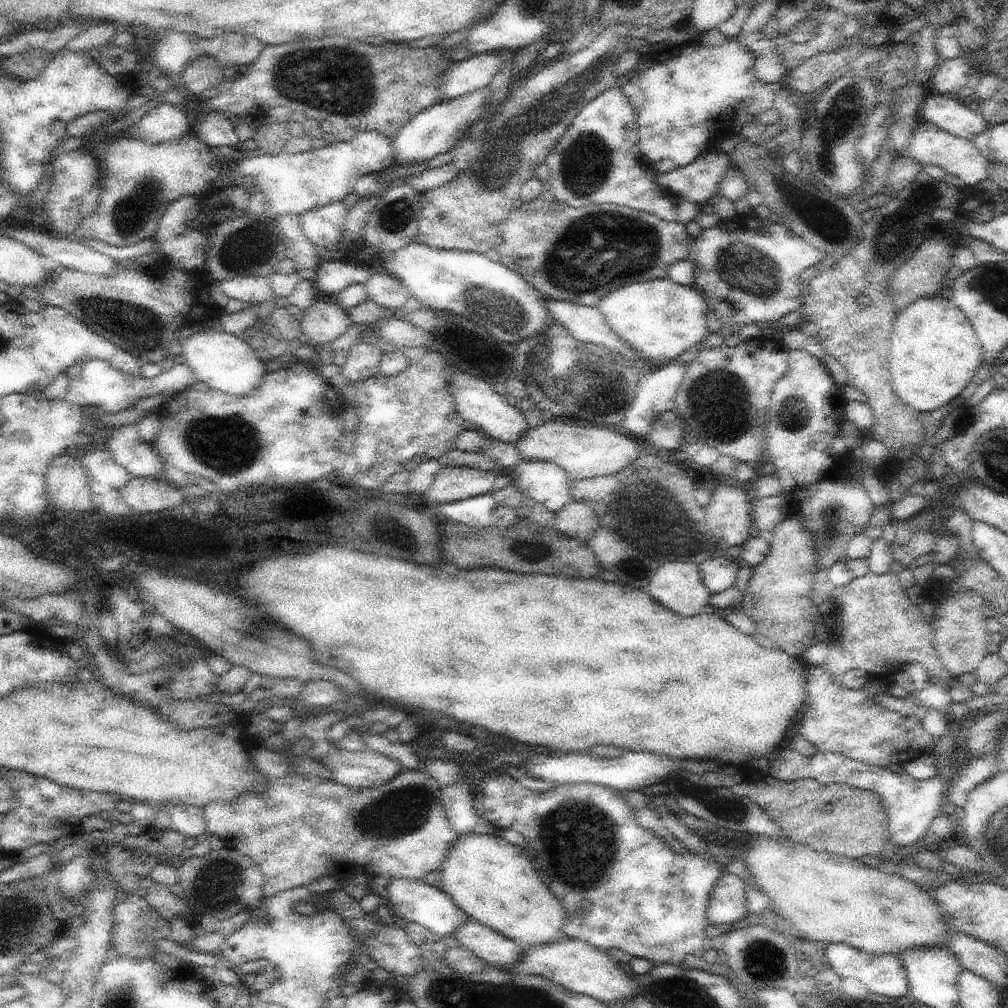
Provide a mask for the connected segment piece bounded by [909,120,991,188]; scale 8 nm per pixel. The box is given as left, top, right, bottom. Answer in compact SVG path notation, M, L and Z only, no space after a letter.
M921 120L919 124L921 126L915 128L913 138L909 142L909 156L913 156L921 166L925 166L925 164L937 166L937 168L945 170L949 176L955 176L959 180L959 184L965 188L967 186L973 188L975 184L987 180L991 164L981 156L981 152L975 148L973 142L963 140L963 138L955 138L953 134L947 134L945 130L937 128L931 122L925 122L925 120Z

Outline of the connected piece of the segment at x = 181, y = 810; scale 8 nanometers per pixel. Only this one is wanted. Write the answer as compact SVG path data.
M177 804L175 808L167 808L171 818L171 828L183 834L183 838L199 838L207 836L207 820L203 810L195 806Z

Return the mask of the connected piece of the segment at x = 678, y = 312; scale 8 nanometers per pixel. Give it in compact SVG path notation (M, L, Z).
M669 278L623 286L605 296L597 308L605 316L607 326L641 352L645 360L655 364L657 370L665 368L669 360L681 356L689 348L701 346L701 342L711 336L707 326L709 306L705 298L693 286L679 286Z

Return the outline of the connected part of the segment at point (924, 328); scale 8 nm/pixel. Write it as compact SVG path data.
M939 296L923 298L905 308L887 338L887 370L897 398L913 412L935 412L953 402L983 366L983 350L963 312Z

